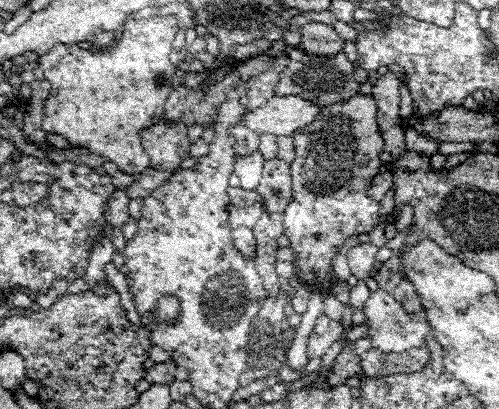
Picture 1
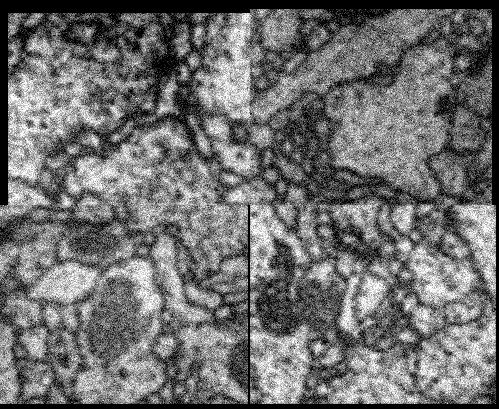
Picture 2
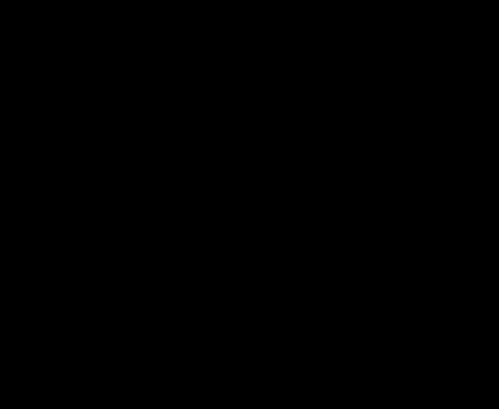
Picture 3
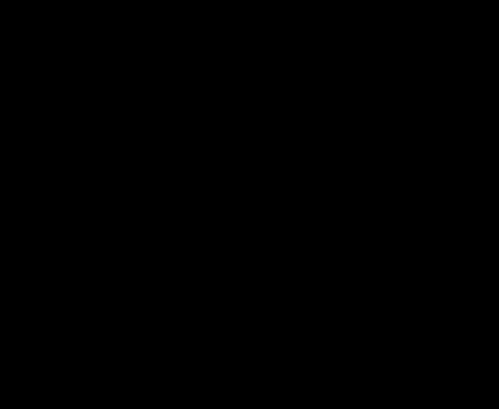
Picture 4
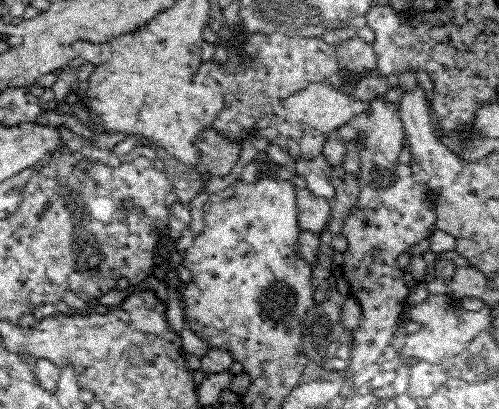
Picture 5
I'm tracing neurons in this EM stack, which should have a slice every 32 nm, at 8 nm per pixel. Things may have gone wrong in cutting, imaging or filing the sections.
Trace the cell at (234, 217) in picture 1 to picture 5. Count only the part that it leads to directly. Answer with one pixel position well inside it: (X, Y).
(313, 211)

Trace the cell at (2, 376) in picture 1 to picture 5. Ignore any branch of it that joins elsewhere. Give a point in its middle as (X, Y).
(68, 392)

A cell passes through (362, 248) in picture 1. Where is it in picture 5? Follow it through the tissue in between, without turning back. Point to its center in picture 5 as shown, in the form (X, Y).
(418, 264)

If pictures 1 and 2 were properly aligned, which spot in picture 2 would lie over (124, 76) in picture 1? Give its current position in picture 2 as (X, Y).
(407, 106)

